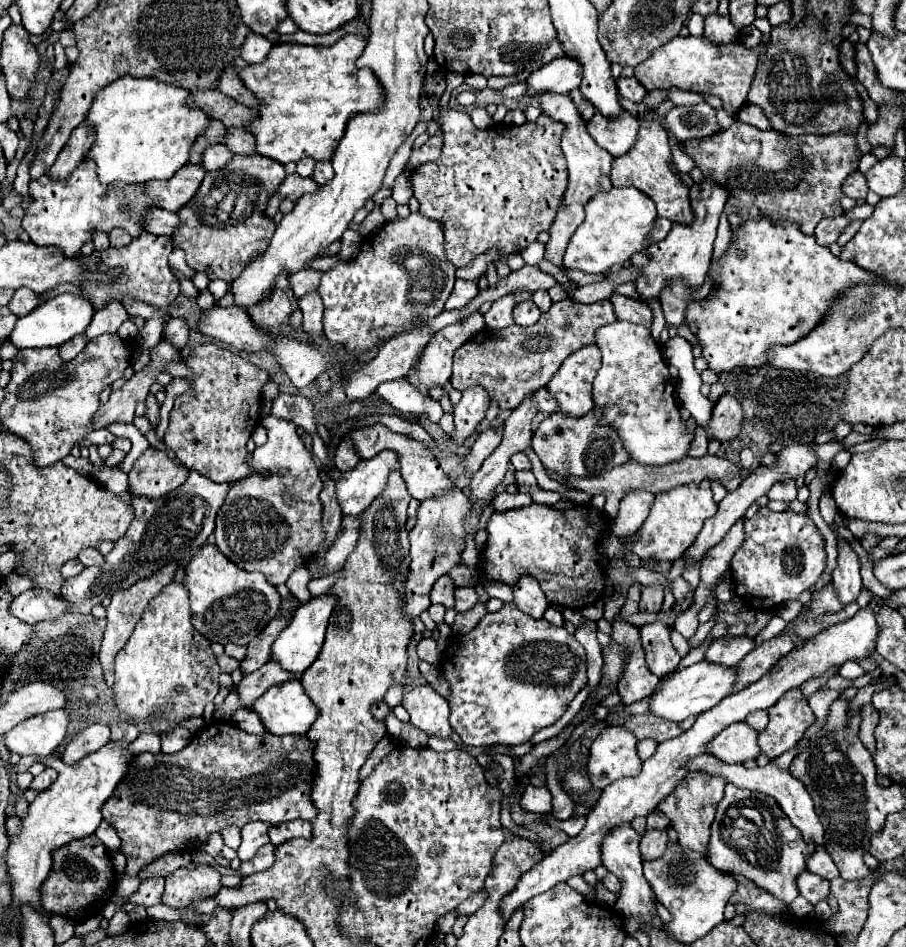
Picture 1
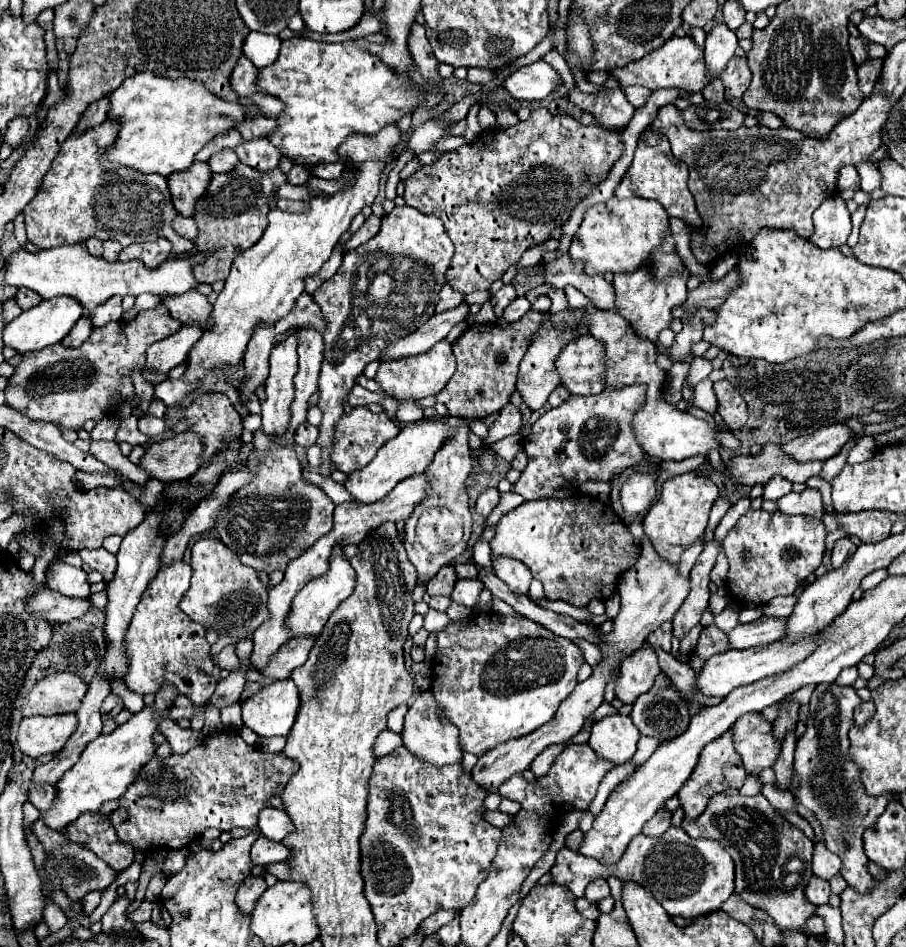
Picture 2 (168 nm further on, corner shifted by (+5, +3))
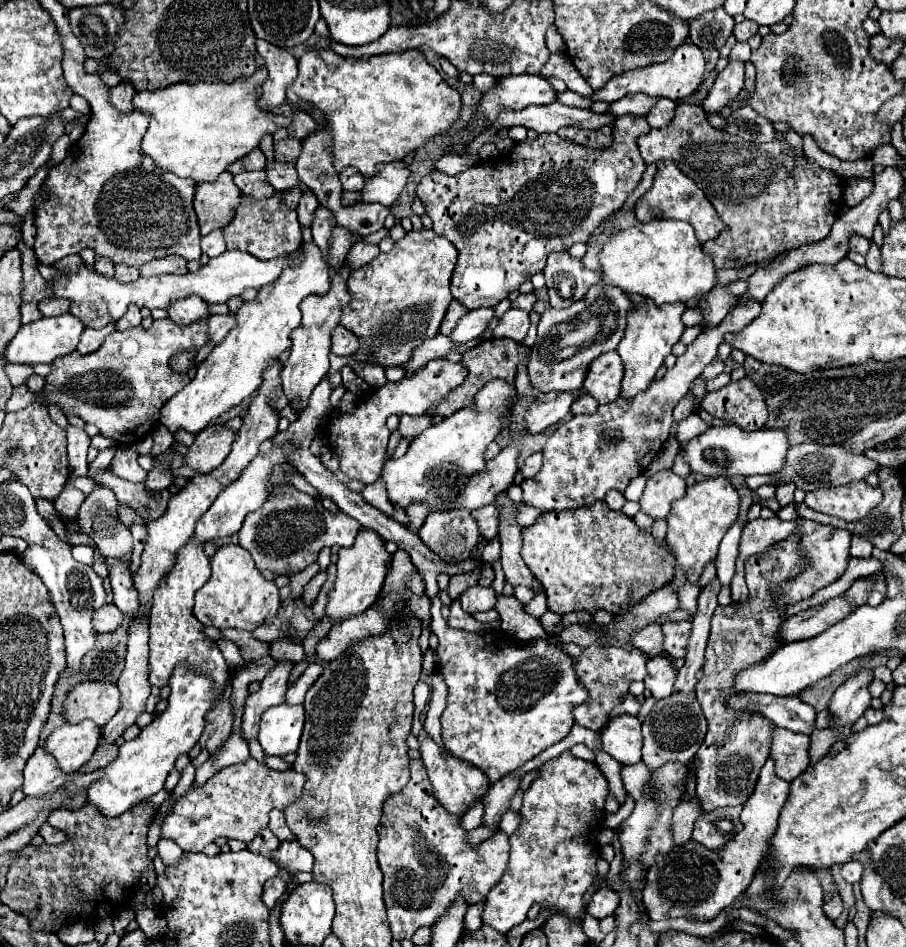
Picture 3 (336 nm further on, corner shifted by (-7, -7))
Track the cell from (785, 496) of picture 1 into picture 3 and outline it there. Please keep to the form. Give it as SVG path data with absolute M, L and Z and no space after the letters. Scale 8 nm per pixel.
M782 483L782 485L776 487L776 499L778 499L778 503L780 503L782 507L794 503L794 489L796 489L796 487L794 487L792 483Z

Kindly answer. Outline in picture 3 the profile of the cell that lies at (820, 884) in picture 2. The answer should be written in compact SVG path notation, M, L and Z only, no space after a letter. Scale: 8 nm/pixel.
M832 897L826 905L824 905L824 913L826 913L826 917L830 919L830 921L836 921L838 917L840 917L840 913L842 913L842 899L840 897Z

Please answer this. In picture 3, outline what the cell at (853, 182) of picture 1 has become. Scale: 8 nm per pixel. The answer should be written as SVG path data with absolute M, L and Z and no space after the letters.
M848 179L844 185L844 201L848 207L854 207L858 203L862 203L870 193L872 193L874 183L870 179Z

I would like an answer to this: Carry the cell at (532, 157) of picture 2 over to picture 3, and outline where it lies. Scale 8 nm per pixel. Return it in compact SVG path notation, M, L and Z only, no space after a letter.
M622 115L616 119L616 125L614 125L614 145L604 149L604 151L592 151L588 147L582 147L582 145L576 145L572 141L564 141L560 139L556 133L552 135L538 135L536 139L526 139L526 141L520 141L514 145L512 153L504 155L504 157L496 157L496 159L488 159L488 161L482 161L470 169L466 169L464 173L460 175L438 175L438 171L432 171L430 175L422 177L418 189L416 189L416 195L420 197L420 201L424 203L426 207L426 213L428 217L432 219L434 223L434 233L440 235L440 237L446 237L450 243L454 243L454 247L458 249L458 263L456 263L456 269L452 273L452 279L450 279L450 291L452 291L452 297L462 303L466 309L480 309L480 307L496 307L502 299L508 297L510 291L516 291L524 281L528 281L534 273L540 273L544 267L546 267L546 257L554 251L568 251L574 243L588 243L592 231L608 217L612 215L614 211L618 211L628 195L638 187L640 179L642 179L642 173L646 169L646 163L644 159L640 157L640 151L636 147L636 139L640 135L646 135L650 131L650 125L646 121L646 117L634 117L634 115Z

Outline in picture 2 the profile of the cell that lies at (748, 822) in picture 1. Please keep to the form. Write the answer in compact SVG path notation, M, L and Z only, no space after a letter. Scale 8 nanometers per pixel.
M738 791L714 795L696 821L682 821L682 829L694 839L714 839L724 845L736 863L736 893L752 907L764 909L780 929L798 931L814 915L816 907L804 897L804 885L812 877L812 841L806 841L764 795L744 797Z

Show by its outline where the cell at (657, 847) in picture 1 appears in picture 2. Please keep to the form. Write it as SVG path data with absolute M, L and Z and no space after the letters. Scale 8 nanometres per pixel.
M662 807L662 809L644 825L642 833L644 833L646 837L660 837L660 835L670 827L670 817L672 817L672 813Z

